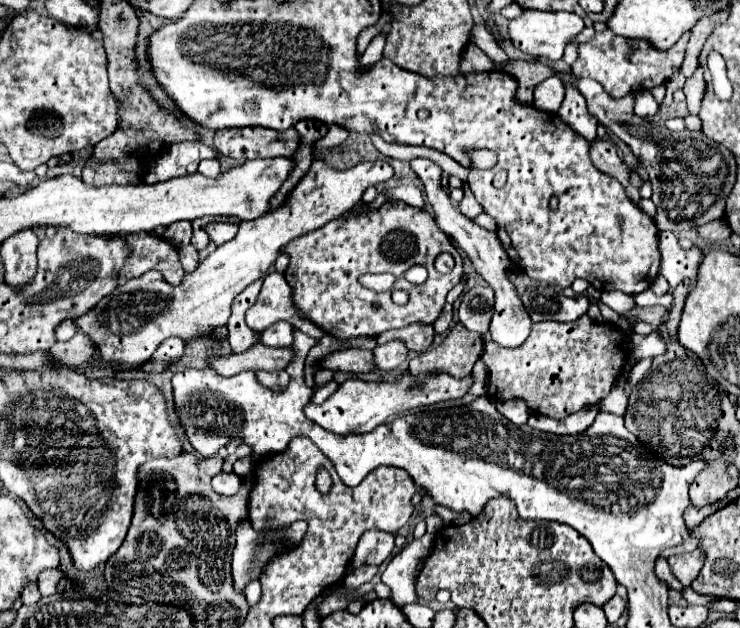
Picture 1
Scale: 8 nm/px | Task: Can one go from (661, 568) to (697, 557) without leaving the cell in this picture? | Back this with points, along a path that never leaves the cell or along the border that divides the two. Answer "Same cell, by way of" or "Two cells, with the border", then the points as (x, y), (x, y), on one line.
Two cells, with the border (667, 559), (672, 574), (680, 581), (680, 584), (682, 584), (683, 587)

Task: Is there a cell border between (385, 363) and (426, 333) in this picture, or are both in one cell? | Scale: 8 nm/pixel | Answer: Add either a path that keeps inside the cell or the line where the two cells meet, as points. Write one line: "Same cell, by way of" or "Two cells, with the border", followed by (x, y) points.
Two cells, with the border (377, 345), (382, 345), (386, 342), (391, 342), (392, 340), (402, 339), (411, 351)

